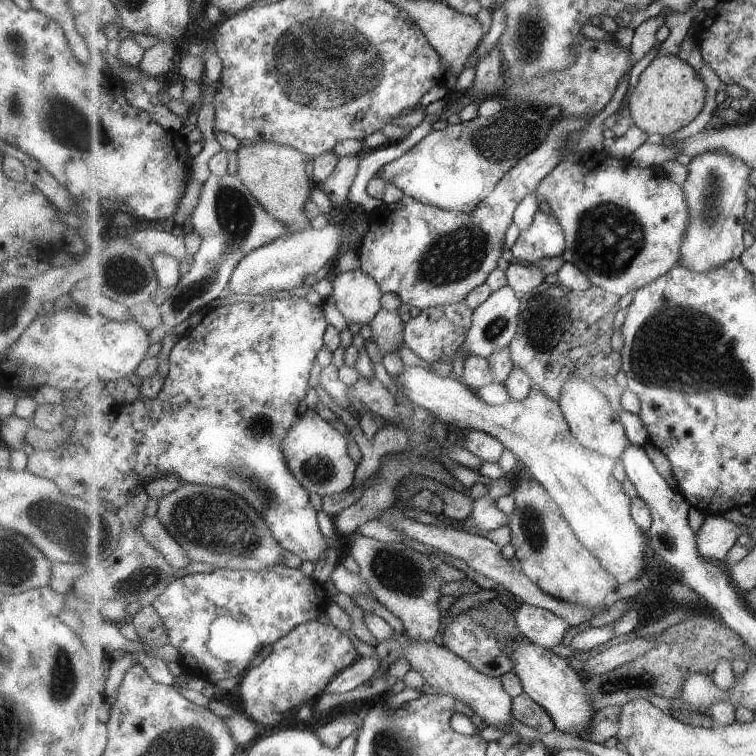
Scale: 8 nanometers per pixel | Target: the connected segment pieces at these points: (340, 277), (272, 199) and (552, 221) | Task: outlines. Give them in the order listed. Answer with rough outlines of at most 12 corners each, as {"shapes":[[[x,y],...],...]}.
{"shapes":[[[361,268],[332,281],[337,309],[347,320],[370,324],[382,287]],[[258,142],[237,174],[288,234],[308,229],[308,156]],[[537,210],[512,247],[521,263],[562,256],[566,234],[552,213]]]}

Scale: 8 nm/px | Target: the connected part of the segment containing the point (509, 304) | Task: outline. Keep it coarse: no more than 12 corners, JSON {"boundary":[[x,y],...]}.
{"boundary":[[507,284],[474,310],[464,344],[489,358],[518,331],[520,297]]}

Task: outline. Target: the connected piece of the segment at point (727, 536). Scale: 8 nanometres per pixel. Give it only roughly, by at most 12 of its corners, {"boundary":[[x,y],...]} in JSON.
{"boundary":[[706,517],[696,531],[698,551],[725,561],[741,534],[753,529],[725,518]]}

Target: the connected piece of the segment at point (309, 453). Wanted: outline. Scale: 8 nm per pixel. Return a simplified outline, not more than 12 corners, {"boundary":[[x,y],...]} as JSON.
{"boundary":[[307,410],[283,441],[311,494],[355,482],[349,436]]}

